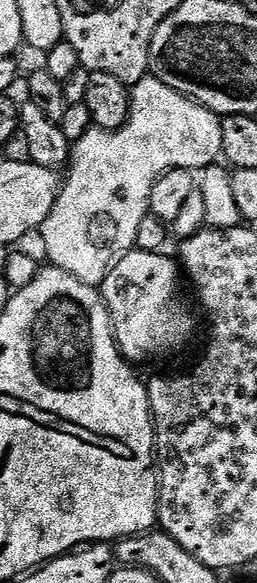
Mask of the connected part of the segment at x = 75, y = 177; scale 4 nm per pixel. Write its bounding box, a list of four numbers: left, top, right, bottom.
[40,74,222,286]

